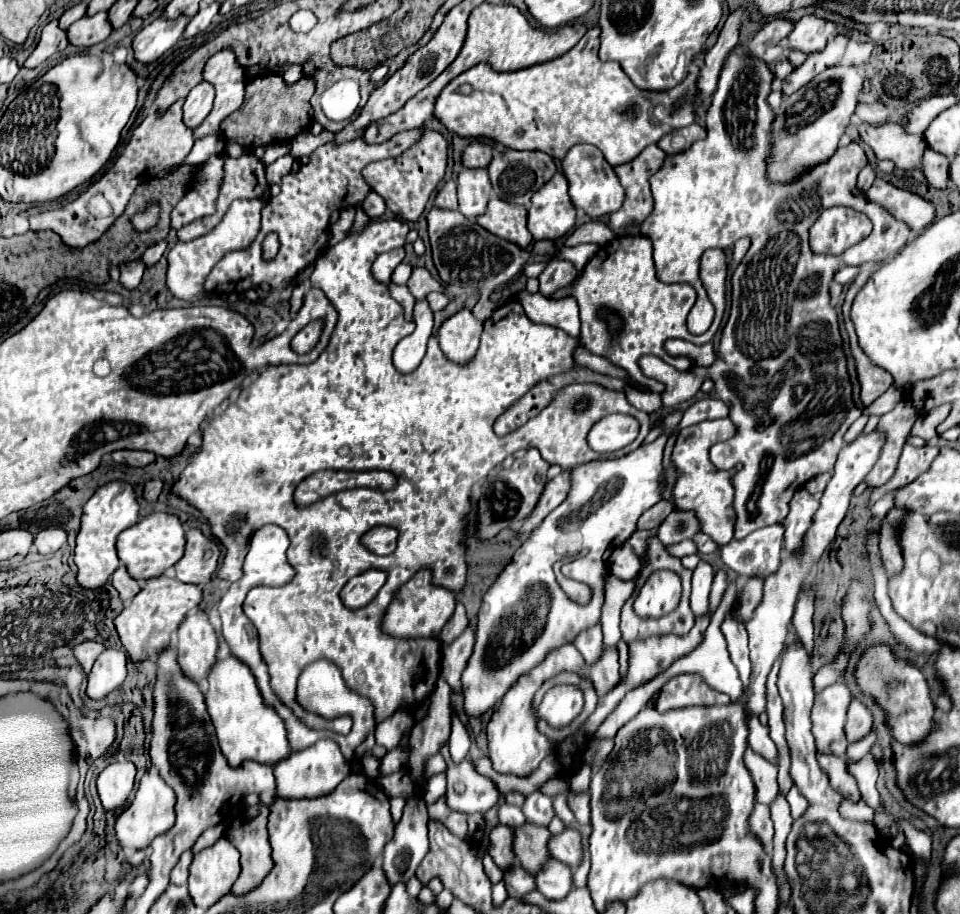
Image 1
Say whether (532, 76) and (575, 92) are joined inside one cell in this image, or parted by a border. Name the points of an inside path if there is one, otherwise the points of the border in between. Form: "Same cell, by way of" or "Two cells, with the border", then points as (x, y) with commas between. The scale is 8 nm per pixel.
Same cell, by way of (534, 73), (541, 77)

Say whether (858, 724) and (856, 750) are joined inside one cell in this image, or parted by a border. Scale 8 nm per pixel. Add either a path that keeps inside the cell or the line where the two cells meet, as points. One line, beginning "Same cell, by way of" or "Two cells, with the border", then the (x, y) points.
Two cells, with the border (848, 744), (853, 744), (866, 738), (872, 731)

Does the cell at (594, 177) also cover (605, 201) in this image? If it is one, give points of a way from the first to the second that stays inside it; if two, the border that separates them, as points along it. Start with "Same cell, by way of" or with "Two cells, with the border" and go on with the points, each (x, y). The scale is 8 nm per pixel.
Same cell, by way of (598, 189)

